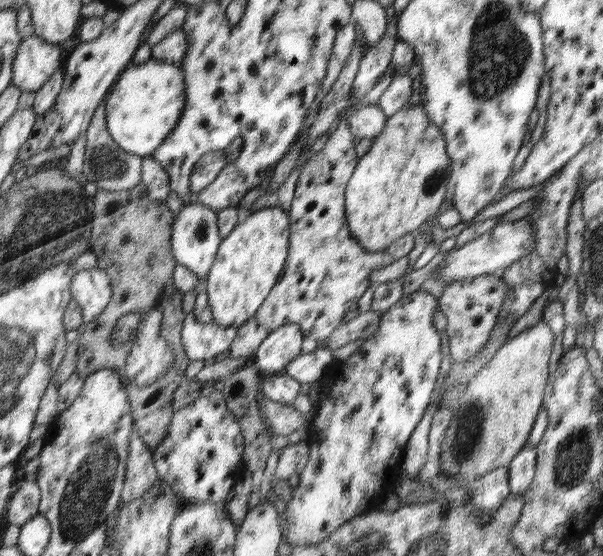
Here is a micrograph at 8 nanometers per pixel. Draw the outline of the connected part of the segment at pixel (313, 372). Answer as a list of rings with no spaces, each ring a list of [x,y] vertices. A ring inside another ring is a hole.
[[[318,347],[315,351],[300,353],[290,361],[283,373],[300,383],[318,382],[332,360],[334,359],[330,349]]]

